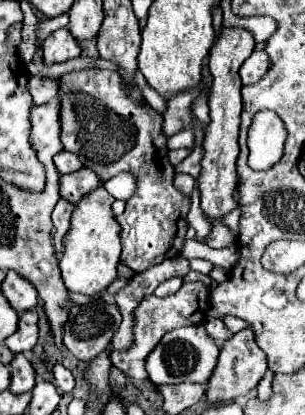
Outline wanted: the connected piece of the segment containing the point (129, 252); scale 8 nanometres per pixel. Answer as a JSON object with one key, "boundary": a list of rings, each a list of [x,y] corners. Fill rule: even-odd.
{"boundary":[[[85,68],[63,74],[59,78],[59,124],[61,142],[65,150],[75,152],[85,168],[91,168],[97,176],[115,176],[121,170],[129,170],[137,176],[137,192],[126,202],[126,209],[117,216],[123,238],[121,262],[135,272],[145,272],[147,268],[173,258],[179,254],[185,232],[187,232],[187,212],[191,200],[185,198],[173,186],[173,166],[163,160],[155,164],[155,144],[153,140],[161,134],[163,118],[149,106],[137,106],[125,96],[119,76],[105,68]]]}

